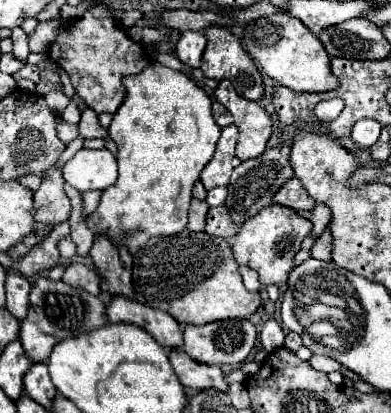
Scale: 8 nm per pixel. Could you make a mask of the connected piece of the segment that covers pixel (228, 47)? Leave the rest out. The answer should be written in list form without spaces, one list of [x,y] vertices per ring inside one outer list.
[[[207,27],[203,33],[207,37],[207,47],[205,47],[205,53],[201,59],[201,71],[205,73],[205,77],[217,79],[217,81],[229,79],[241,97],[259,101],[263,97],[261,73],[259,73],[257,65],[253,63],[253,59],[249,57],[249,53],[243,49],[241,41],[227,27]]]

